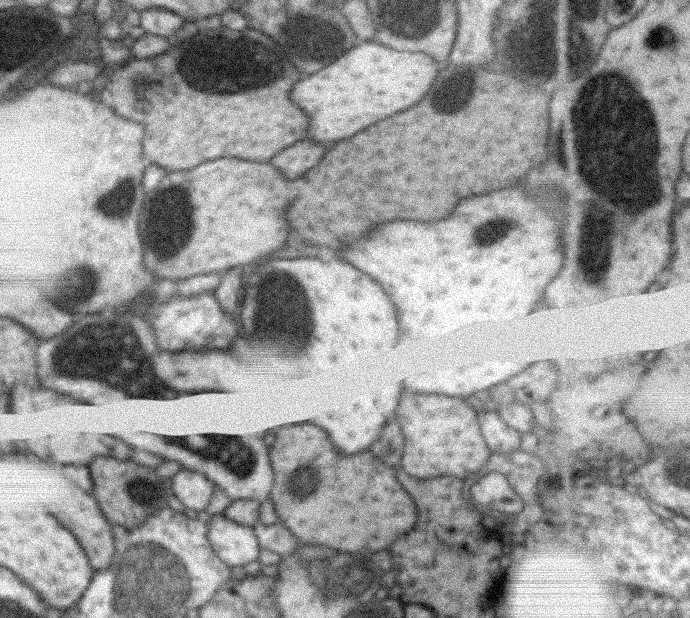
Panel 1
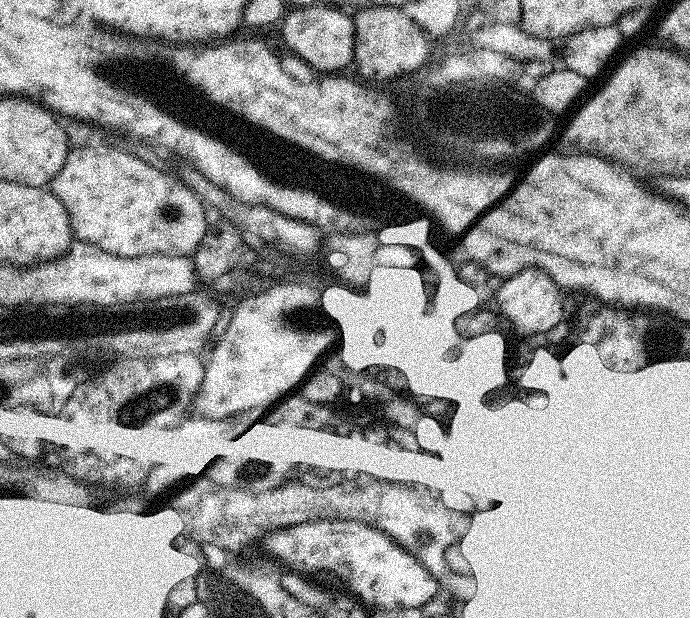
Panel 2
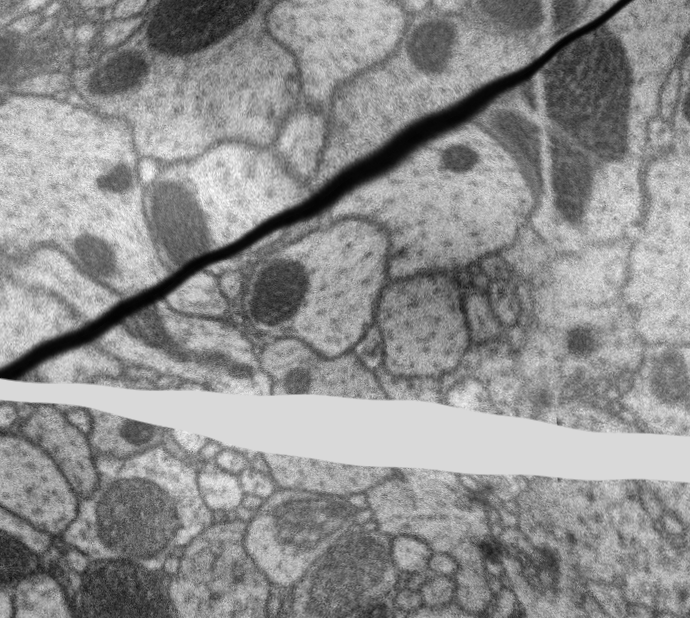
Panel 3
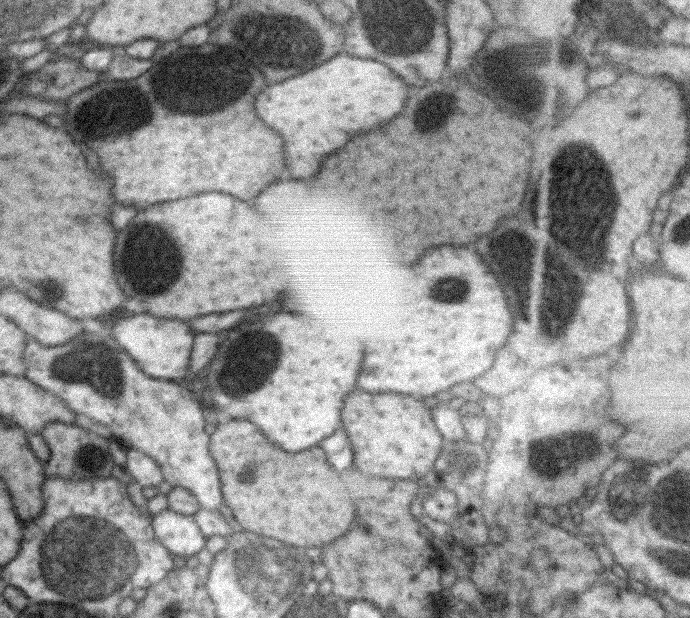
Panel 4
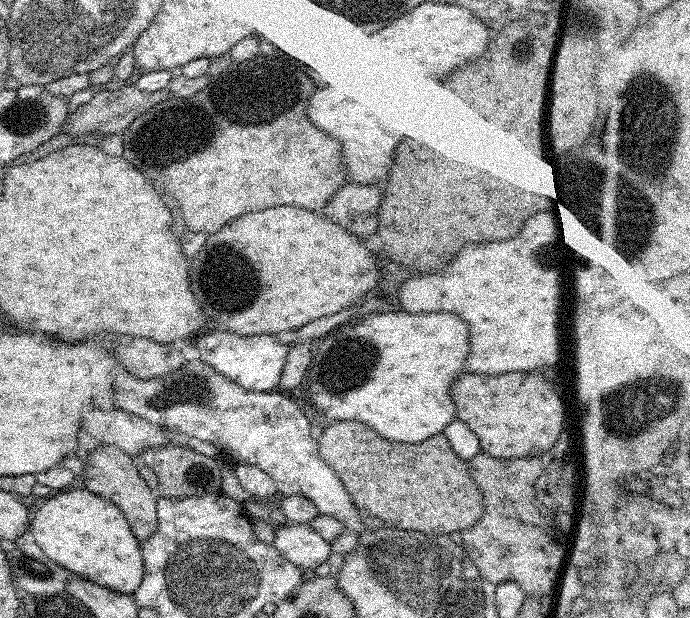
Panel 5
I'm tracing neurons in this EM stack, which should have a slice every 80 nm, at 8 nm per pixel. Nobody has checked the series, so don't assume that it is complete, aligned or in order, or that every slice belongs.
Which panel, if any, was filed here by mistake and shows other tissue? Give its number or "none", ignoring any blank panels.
2

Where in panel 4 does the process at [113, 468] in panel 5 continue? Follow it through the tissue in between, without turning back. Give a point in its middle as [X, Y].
[4, 447]

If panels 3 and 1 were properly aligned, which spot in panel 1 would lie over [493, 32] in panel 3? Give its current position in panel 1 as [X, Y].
[511, 74]

